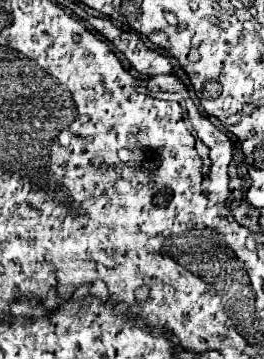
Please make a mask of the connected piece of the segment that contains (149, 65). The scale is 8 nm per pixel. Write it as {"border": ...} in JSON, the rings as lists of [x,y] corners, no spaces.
{"border":[[[95,18],[93,22],[95,30],[103,34],[125,58],[131,62],[131,66],[145,76],[157,76],[157,74],[169,74],[171,72],[171,62],[159,54],[153,48],[147,48],[135,32],[123,32],[117,26],[113,26],[107,18],[99,20]]]}

